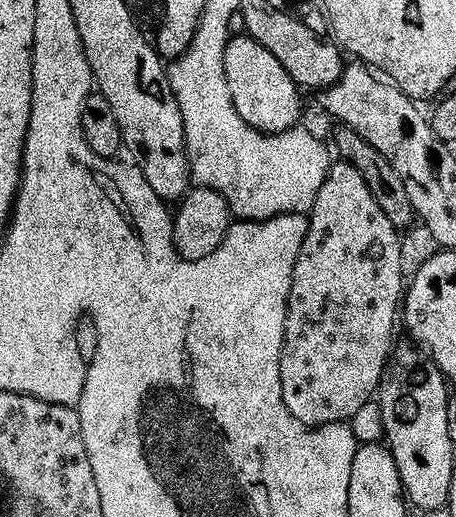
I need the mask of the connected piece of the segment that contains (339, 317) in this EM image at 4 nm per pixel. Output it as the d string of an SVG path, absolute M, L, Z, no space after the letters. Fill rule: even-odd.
M335 161L327 176L324 186L319 195L313 210L308 214L310 227L308 236L304 240L304 248L296 260L296 272L292 280L292 292L290 293L290 311L286 317L286 339L282 349L282 359L280 360L280 380L284 388L284 404L288 404L288 410L296 420L300 420L306 426L317 428L319 426L330 426L334 422L343 424L349 423L379 393L382 379L386 376L386 368L390 364L390 359L396 349L394 343L394 329L400 326L400 307L404 302L404 282L402 286L402 270L404 271L404 259L402 249L402 239L400 231L384 216L384 211L380 209L380 204L376 204L376 196L372 196L372 188L364 184L364 176L356 172L356 168L351 162Z

